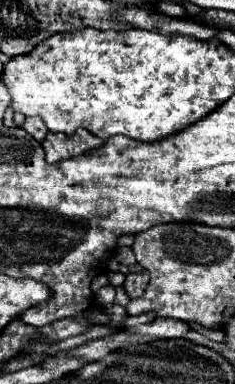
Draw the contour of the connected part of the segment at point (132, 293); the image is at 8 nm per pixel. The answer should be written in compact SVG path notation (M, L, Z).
M143 269L141 273L129 273L129 275L125 277L125 283L123 283L123 285L125 285L129 297L135 299L135 297L141 297L141 295L143 295L147 283L149 283L149 273Z

